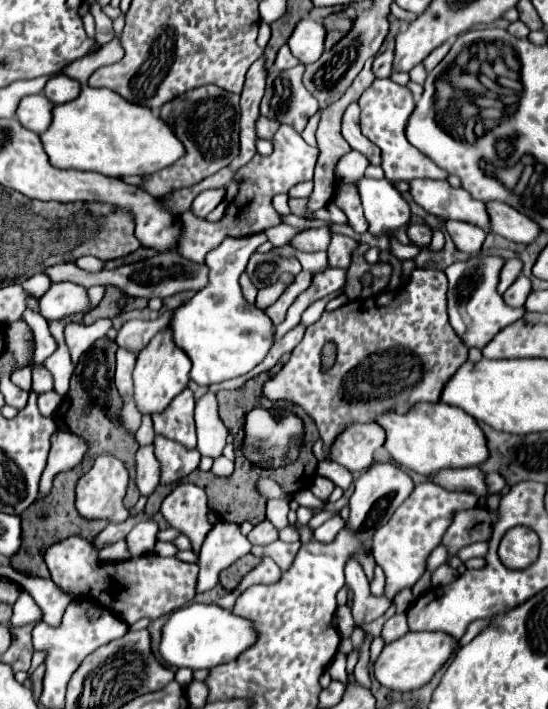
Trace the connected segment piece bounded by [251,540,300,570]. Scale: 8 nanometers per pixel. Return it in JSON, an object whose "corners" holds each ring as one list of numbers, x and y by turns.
{"corners":[[276,540,268,546,253,546,251,553,257,557,264,557,264,554,266,554,280,566,280,570,286,570,294,562,294,556,296,556,298,548,300,548,300,542,286,544,282,540]]}

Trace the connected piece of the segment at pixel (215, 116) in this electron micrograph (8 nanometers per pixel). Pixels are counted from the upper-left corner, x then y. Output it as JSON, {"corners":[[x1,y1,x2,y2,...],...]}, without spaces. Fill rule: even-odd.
{"corners":[[214,84,198,86,162,104,160,118,174,128,174,134,184,144,184,156,168,168,142,176,144,180,138,186,154,198,178,188,198,184,200,180,228,166,238,154,238,94,224,92]]}

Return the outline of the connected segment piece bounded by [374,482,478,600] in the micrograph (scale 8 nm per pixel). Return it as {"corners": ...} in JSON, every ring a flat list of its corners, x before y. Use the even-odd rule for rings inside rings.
{"corners":[[432,482,416,484,416,490,412,490,406,502,394,512,390,522,384,526,384,548,374,548,376,564,380,564,386,574,388,600,394,600,400,590,412,588,420,580,426,570,426,556,440,544,454,514,460,510,474,508,476,504,478,496,472,492,450,492]]}

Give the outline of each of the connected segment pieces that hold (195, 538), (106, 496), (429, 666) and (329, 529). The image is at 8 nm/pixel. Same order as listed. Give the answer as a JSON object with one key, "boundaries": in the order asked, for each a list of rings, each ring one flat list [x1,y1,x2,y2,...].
{"boundaries":[[[180,484,164,498,160,512,174,530,188,536,192,552,198,554,206,534,214,526,208,520,208,504,204,490,194,484]],[[98,456,92,468,78,480,76,486,76,510,88,520,108,520,110,524,124,522,128,518,128,510,122,504,128,486,128,470,114,456]],[[408,632,382,648,380,656,374,662,374,676,388,690,396,692,418,690,434,676,434,672,452,656,456,648,458,642,454,642,450,636,442,632]],[[336,514,336,516,332,516,330,520,326,520,326,522,314,532,314,538,316,538,316,540,322,540,322,542,334,540,334,536,342,530,342,524,344,524,344,520]]]}

